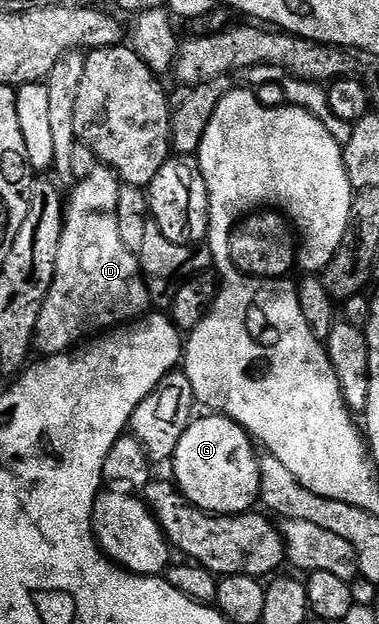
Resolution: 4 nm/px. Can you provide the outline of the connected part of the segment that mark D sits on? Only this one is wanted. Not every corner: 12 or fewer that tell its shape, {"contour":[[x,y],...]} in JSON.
{"contour":[[97,167],[70,190],[35,328],[66,353],[152,308]]}

